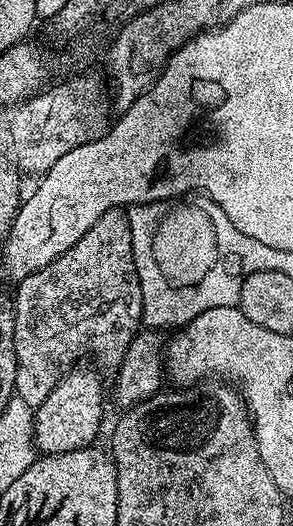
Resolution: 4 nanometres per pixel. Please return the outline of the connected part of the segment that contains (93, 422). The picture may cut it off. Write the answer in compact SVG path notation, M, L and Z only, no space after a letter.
M72 366L53 386L49 398L34 409L35 446L40 453L52 456L69 450L92 447L99 436L99 423L103 420L103 380L94 367Z

